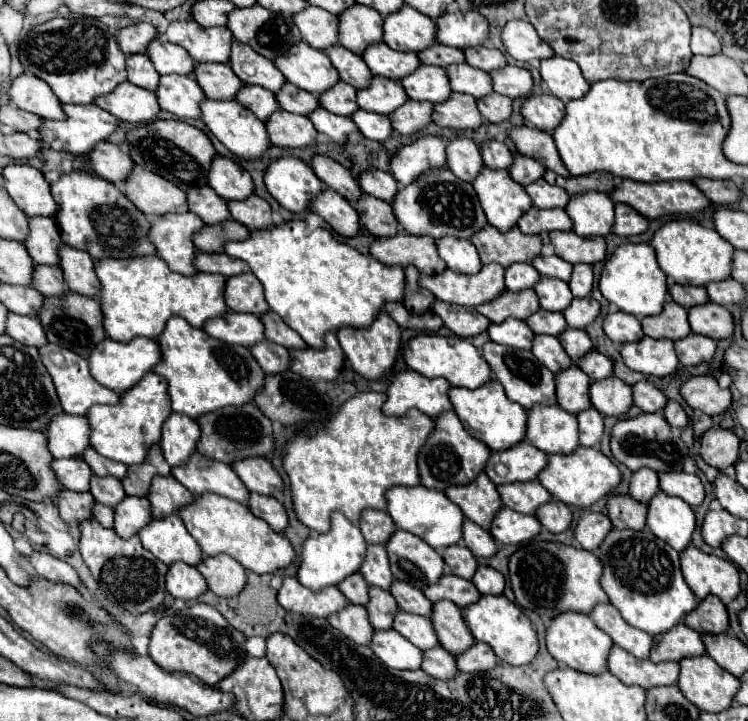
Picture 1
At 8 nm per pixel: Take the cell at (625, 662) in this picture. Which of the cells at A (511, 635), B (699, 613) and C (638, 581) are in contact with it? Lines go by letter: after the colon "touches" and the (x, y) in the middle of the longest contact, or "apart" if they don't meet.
A: apart
B: apart
C: apart

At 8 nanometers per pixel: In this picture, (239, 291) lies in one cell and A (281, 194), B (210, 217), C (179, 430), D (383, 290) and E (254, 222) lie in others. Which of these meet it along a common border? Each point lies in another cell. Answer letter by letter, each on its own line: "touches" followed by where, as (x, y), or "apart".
A: apart
B: apart
C: apart
D: touches (262, 287)
E: apart

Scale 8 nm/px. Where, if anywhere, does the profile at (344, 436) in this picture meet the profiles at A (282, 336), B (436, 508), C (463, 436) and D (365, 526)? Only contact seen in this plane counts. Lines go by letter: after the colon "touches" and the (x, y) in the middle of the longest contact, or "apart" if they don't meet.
A: apart
B: touches (395, 485)
C: touches (419, 449)
D: touches (368, 508)

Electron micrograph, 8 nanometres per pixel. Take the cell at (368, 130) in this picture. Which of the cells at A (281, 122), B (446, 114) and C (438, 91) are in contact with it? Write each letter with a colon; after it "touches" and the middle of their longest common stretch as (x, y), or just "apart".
A: apart
B: apart
C: apart

